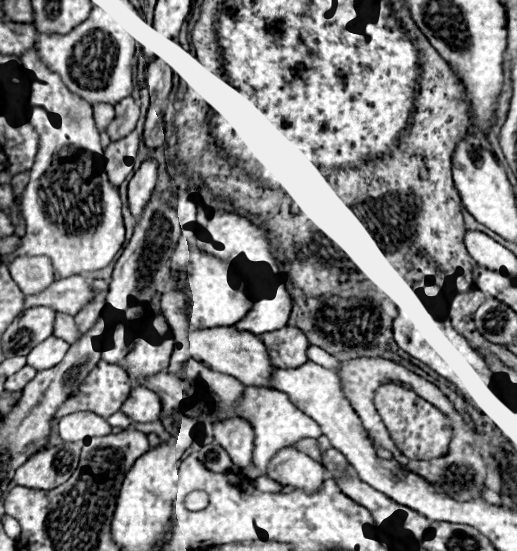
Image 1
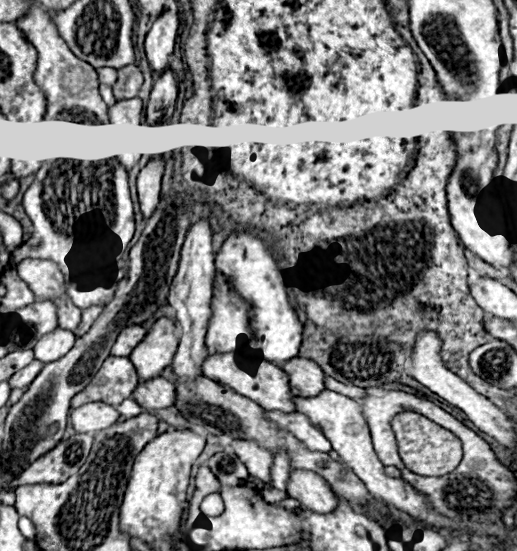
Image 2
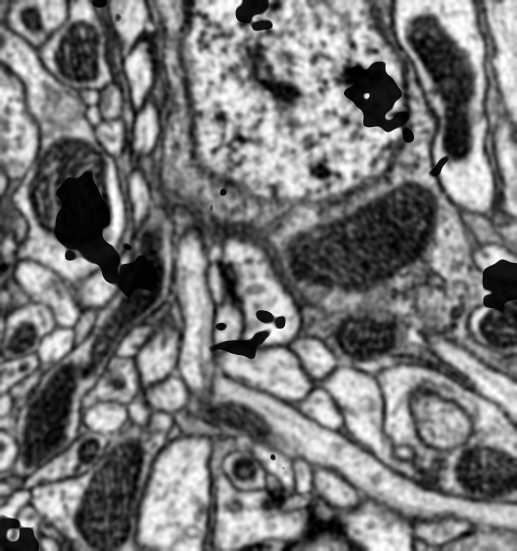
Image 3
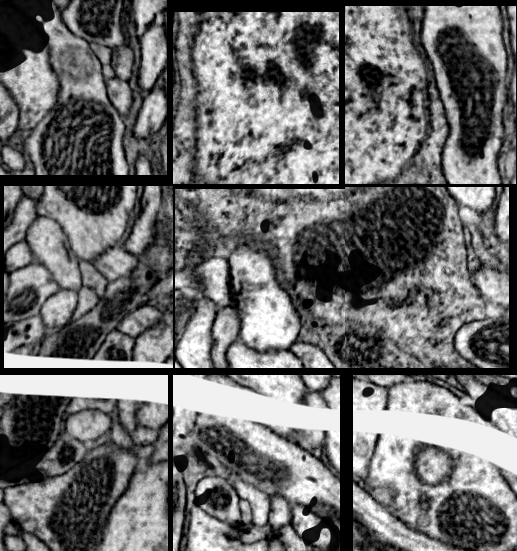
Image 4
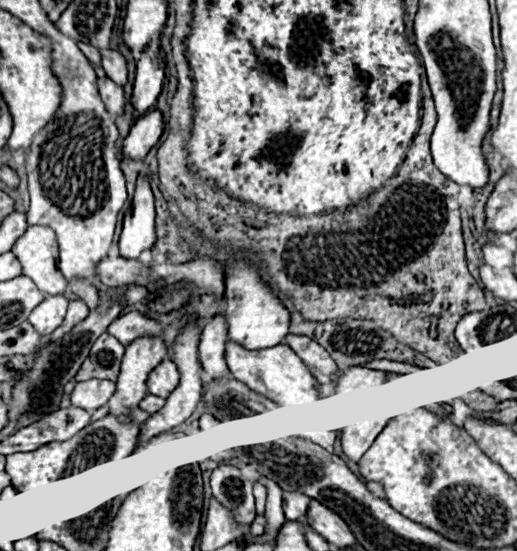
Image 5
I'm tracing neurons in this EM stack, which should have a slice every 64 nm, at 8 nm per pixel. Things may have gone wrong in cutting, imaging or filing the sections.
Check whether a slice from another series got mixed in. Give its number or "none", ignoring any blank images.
none

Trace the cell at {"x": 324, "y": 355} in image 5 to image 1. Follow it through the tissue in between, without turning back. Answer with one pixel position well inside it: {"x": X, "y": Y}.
{"x": 287, "y": 348}

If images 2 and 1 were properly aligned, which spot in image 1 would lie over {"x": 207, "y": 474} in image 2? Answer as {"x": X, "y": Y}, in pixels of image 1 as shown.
{"x": 193, "y": 468}

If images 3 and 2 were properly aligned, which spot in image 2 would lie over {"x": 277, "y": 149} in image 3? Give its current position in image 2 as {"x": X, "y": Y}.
{"x": 289, "y": 158}

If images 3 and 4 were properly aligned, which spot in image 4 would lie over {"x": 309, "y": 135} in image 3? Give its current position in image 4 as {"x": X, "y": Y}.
{"x": 320, "y": 132}

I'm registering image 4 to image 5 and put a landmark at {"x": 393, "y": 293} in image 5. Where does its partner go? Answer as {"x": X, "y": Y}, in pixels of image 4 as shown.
{"x": 393, "y": 304}

